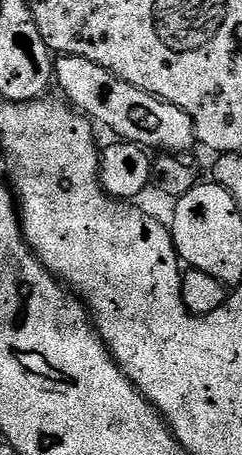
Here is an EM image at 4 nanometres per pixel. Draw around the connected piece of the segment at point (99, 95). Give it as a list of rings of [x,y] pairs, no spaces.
[[[59,55],[54,60],[54,65],[54,82],[57,84],[57,87],[63,90],[64,96],[62,95],[62,98],[74,110],[86,115],[88,119],[94,121],[100,128],[102,128],[101,126],[108,127],[115,134],[112,136],[129,143],[138,143],[140,147],[148,149],[160,147],[158,150],[163,153],[187,153],[183,151],[189,150],[193,145],[196,146],[197,140],[195,138],[195,130],[193,129],[193,121],[184,111],[177,109],[177,105],[166,103],[163,99],[153,97],[149,93],[145,93],[141,89],[121,81],[113,73],[109,73],[109,69],[105,69],[85,57]]]

